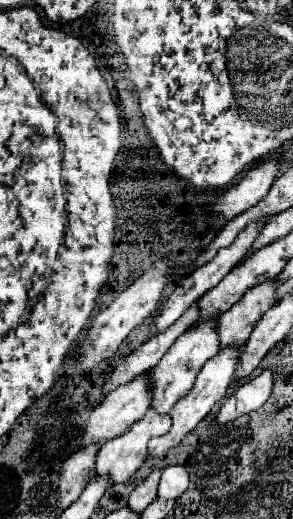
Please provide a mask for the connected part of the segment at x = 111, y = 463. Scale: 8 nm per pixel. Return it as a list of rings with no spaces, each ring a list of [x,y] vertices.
[[[150,408],[142,420],[138,420],[136,424],[132,424],[132,428],[128,432],[124,432],[124,436],[118,436],[116,440],[108,440],[102,444],[100,454],[96,458],[96,474],[98,476],[112,474],[112,480],[116,484],[126,482],[148,458],[148,440],[152,440],[156,436],[164,436],[164,432],[168,432],[170,426],[172,426],[172,420],[168,420],[168,414],[158,414],[154,408]]]

